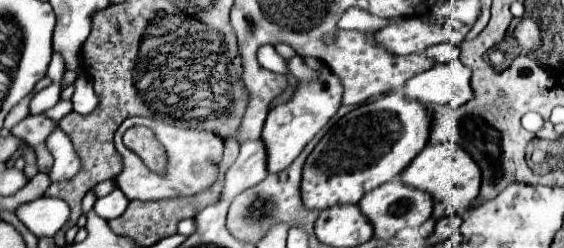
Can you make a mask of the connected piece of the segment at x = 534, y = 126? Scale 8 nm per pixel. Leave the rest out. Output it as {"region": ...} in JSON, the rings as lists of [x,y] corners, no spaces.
{"region":[[[537,113],[525,114],[521,119],[521,125],[531,133],[538,132],[544,124],[544,120]]]}

